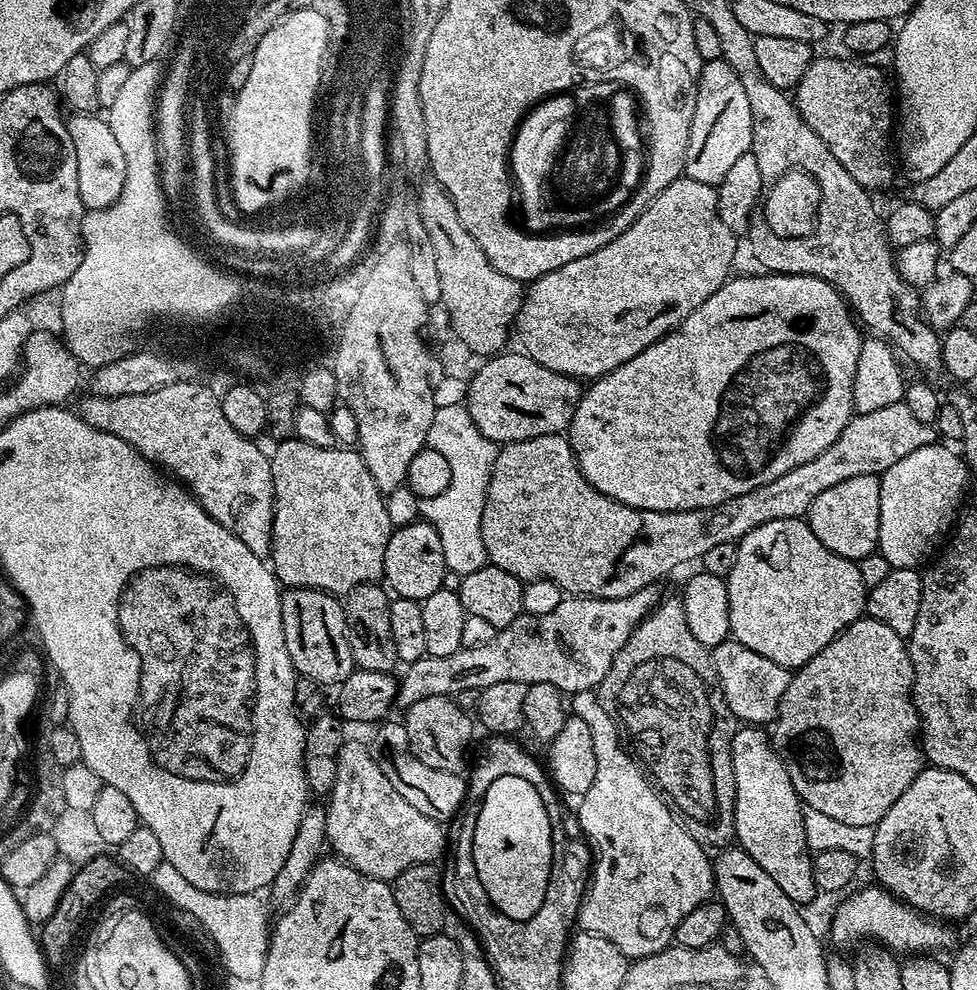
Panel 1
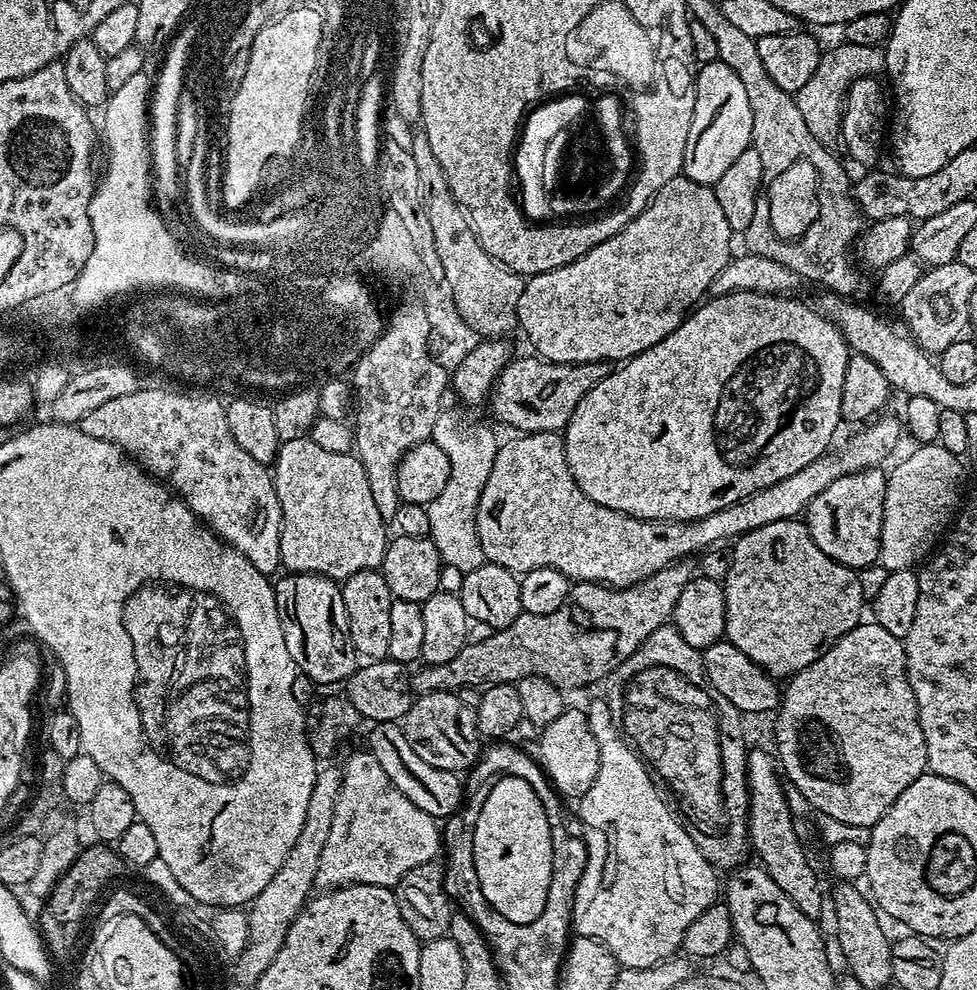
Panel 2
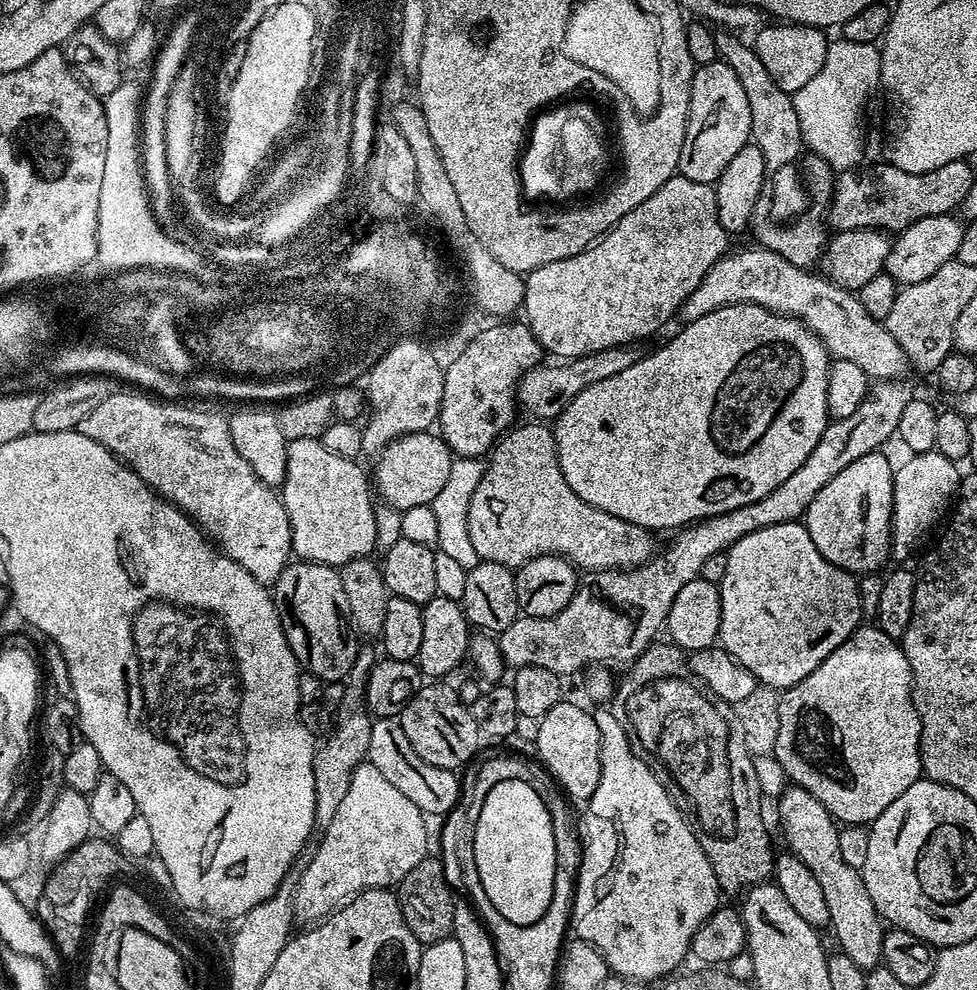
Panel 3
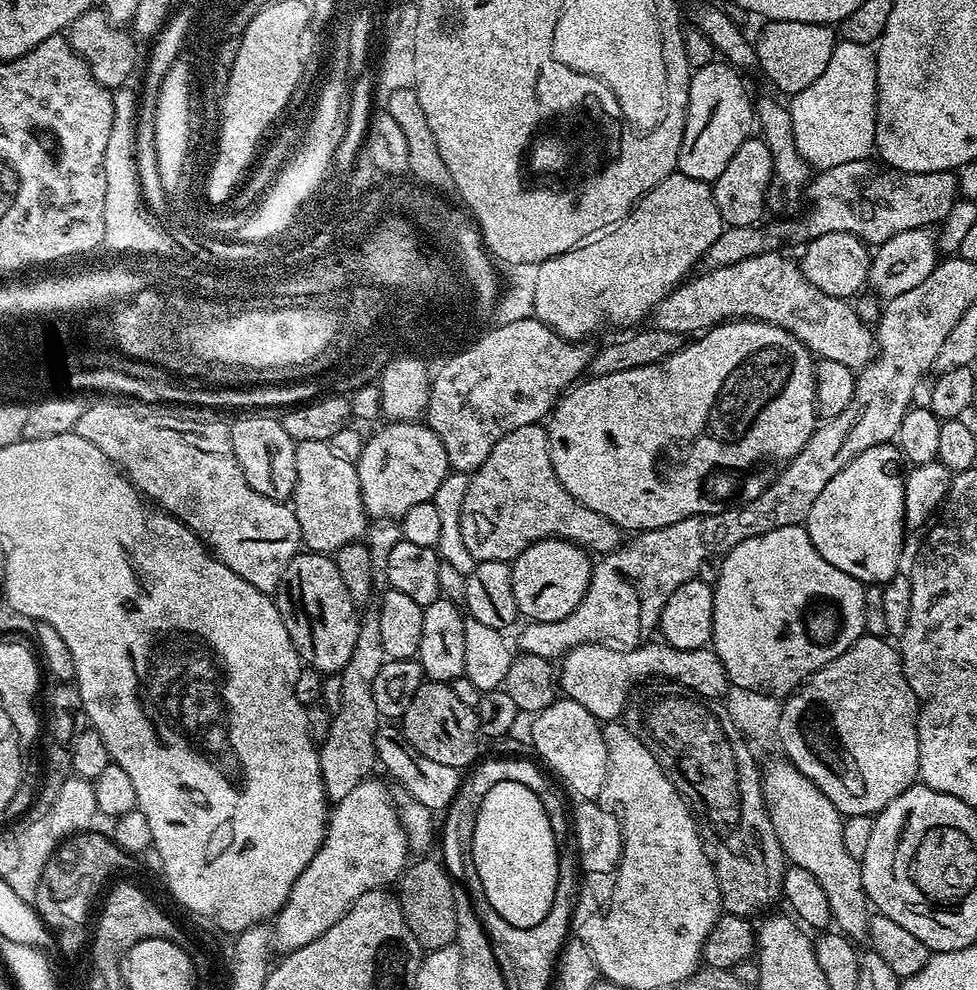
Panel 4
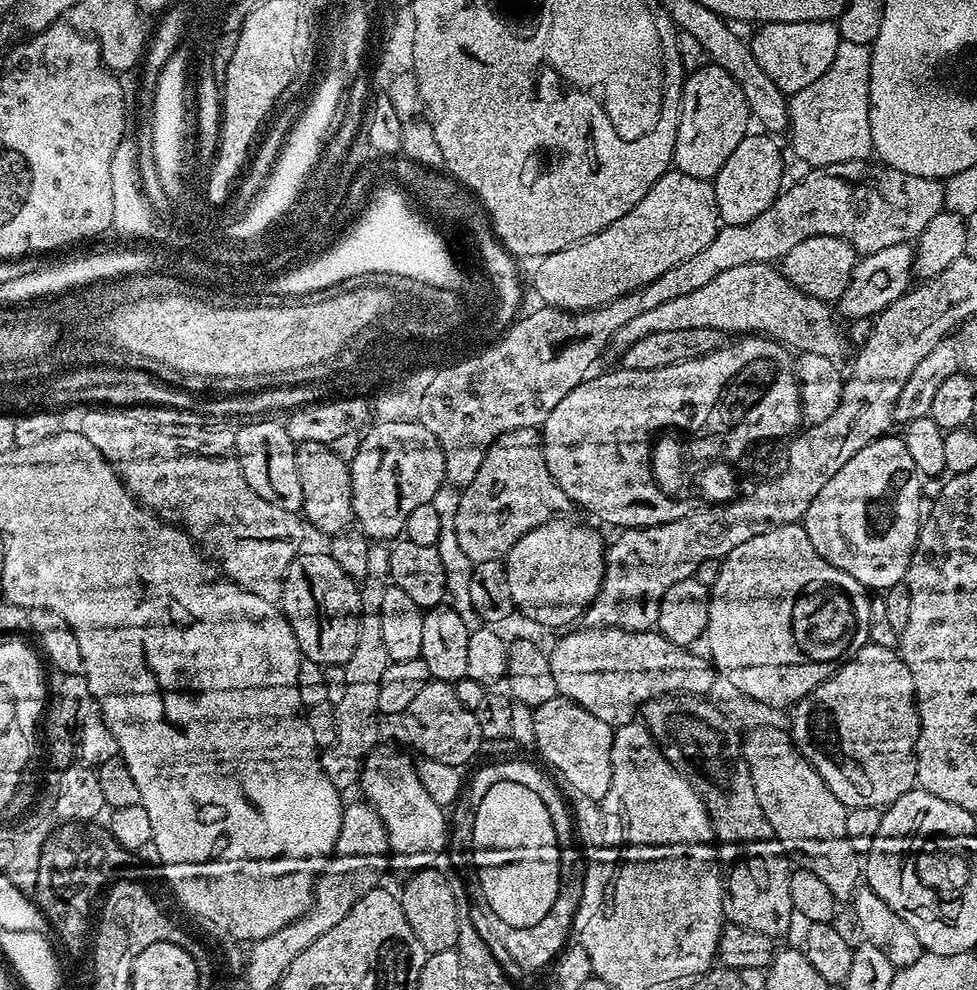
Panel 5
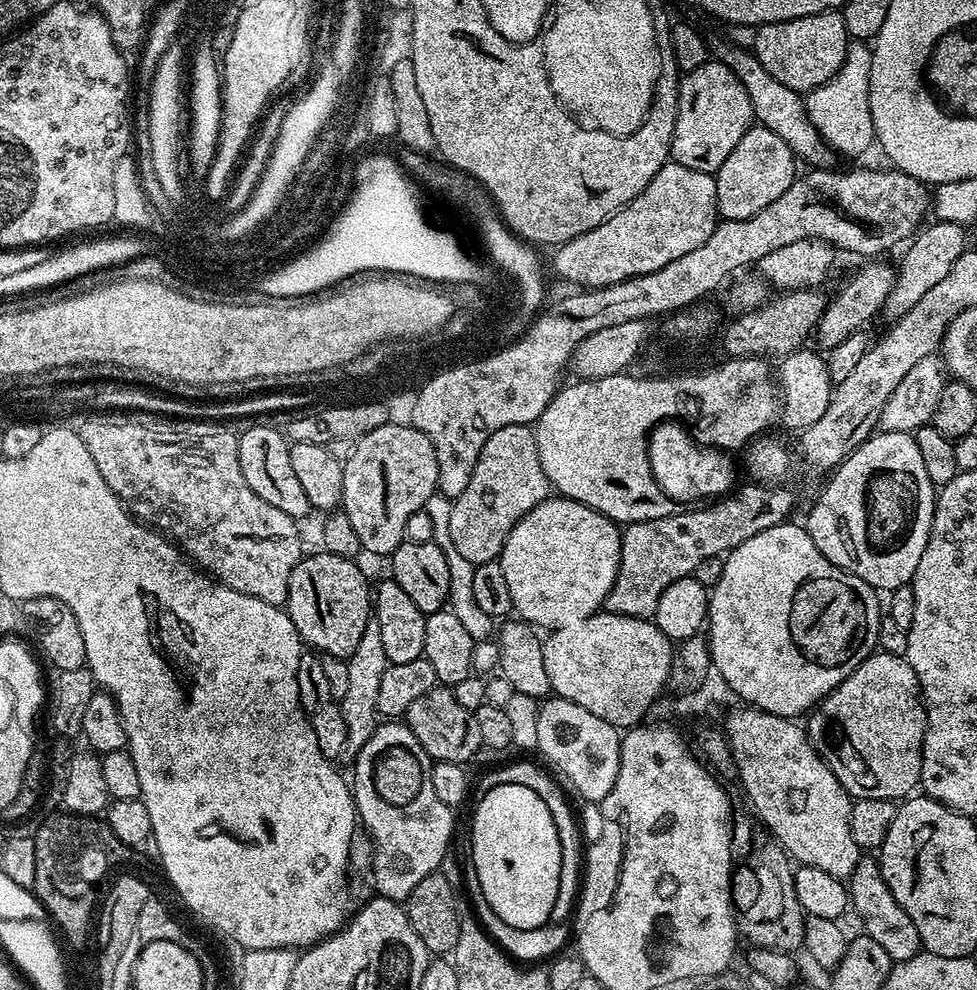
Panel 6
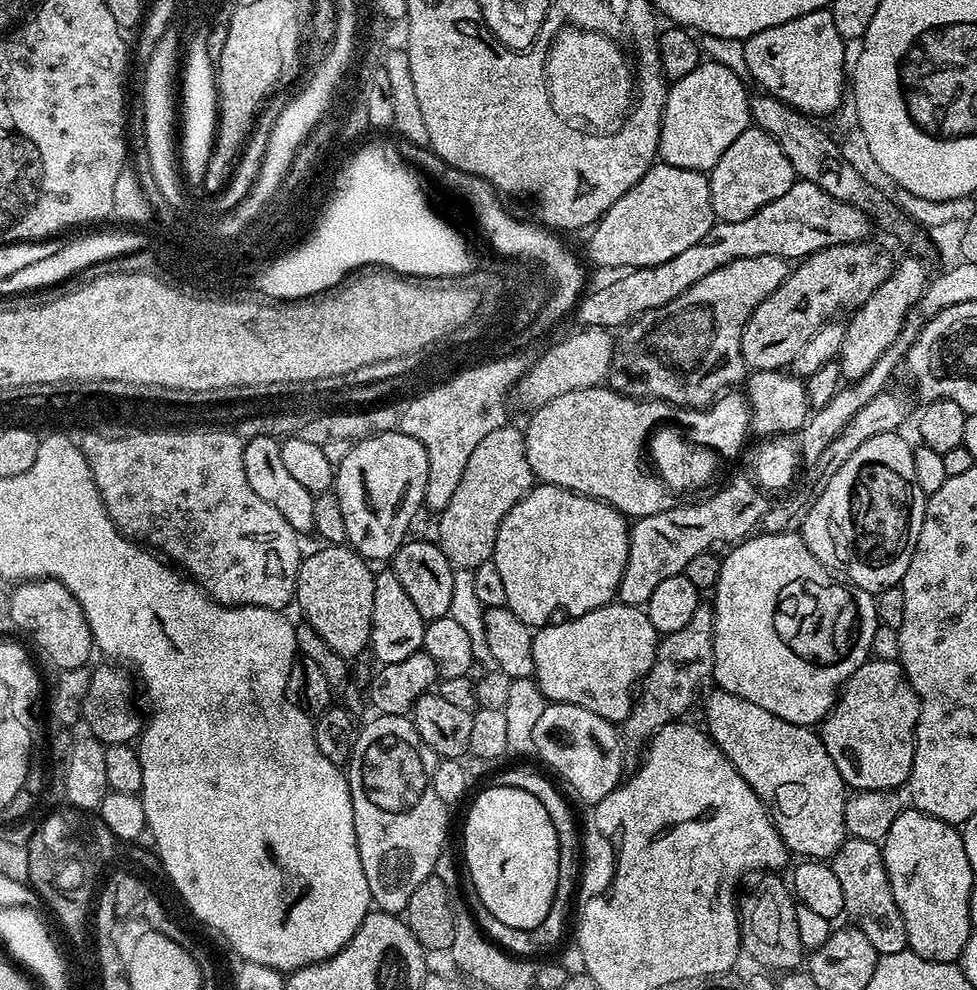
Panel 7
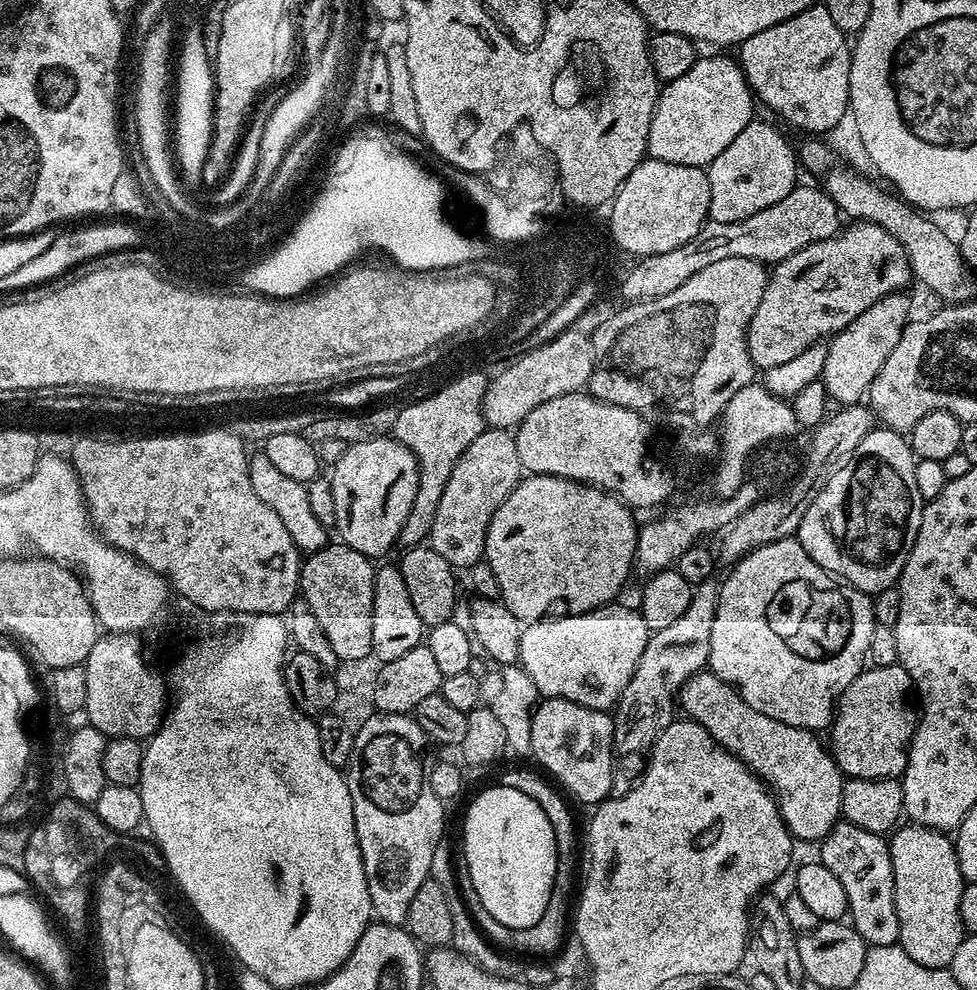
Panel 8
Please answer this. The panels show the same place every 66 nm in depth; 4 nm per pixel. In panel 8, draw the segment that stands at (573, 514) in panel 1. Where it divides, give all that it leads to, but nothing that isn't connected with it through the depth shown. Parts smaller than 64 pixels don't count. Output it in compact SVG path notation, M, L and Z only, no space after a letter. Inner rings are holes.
M485 427L484 432L466 446L454 470L450 470L450 482L446 482L442 502L438 502L438 514L434 514L430 547L438 550L456 570L469 570L483 561L490 518L521 479L515 435L506 428Z

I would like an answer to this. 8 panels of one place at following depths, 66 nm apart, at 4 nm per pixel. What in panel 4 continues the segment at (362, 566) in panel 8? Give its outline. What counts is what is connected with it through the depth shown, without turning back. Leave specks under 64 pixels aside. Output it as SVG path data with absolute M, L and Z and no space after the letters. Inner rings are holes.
M297 552L296 557L286 566L286 570L282 570L282 578L274 593L274 599L278 614L282 614L286 634L290 634L290 642L294 642L301 661L321 674L340 673L346 662L350 662L350 654L354 654L354 642L358 642L361 617L358 615L358 606L350 598L342 582L342 574L338 574L335 559L319 552Z

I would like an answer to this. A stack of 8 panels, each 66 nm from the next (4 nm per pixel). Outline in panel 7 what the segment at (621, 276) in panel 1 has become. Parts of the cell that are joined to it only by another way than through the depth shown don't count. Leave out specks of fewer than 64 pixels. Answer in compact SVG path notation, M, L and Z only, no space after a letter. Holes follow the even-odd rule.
M657 162L596 221L588 240L588 256L600 268L631 270L658 266L702 242L715 223L708 176Z

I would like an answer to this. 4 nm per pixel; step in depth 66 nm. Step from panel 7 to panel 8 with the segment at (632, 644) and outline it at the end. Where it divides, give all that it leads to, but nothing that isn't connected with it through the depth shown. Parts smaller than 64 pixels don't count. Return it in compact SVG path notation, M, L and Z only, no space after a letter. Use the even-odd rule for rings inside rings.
M613 602L592 612L553 615L524 628L518 664L530 676L541 697L569 700L599 712L615 709L650 635L639 611L620 603Z

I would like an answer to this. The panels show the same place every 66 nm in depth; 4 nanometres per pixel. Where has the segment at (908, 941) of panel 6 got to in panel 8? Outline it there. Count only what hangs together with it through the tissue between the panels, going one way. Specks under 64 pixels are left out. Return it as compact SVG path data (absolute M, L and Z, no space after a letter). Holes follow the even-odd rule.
M838 822L819 841L819 863L831 870L846 889L850 923L869 946L900 943L898 914L894 902L894 866L889 841L881 833L862 830L862 826Z

